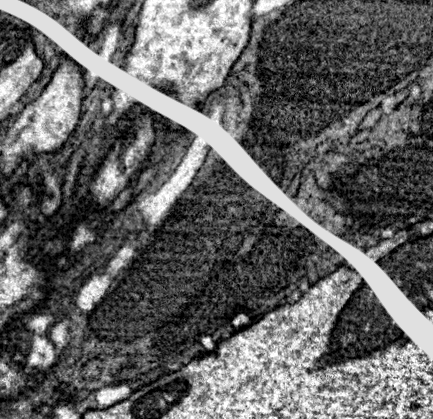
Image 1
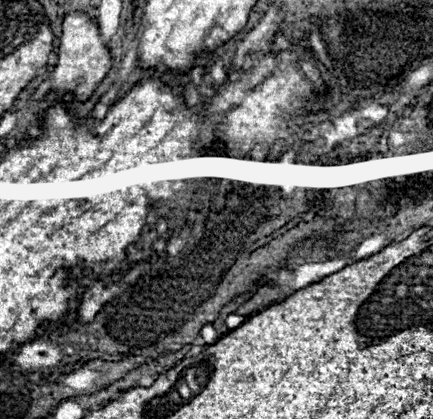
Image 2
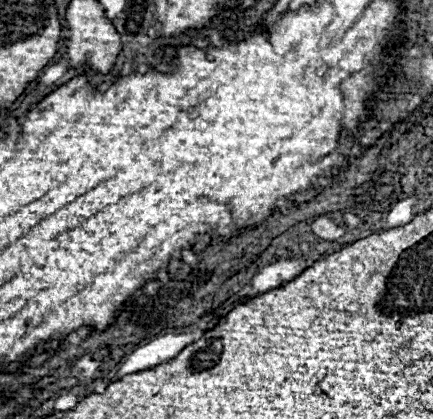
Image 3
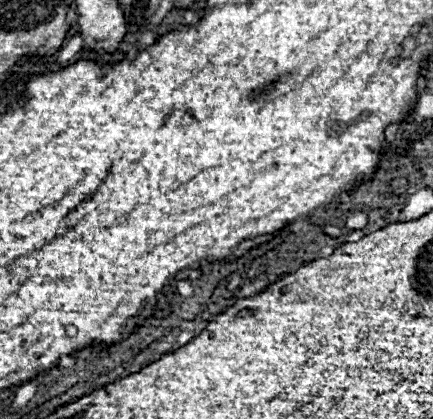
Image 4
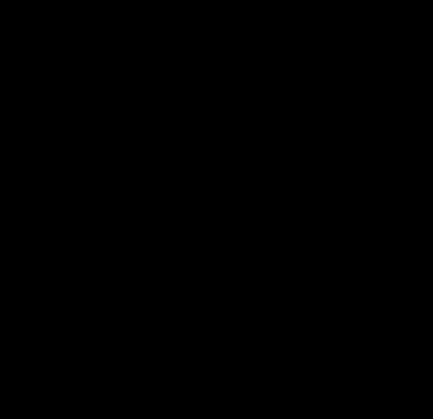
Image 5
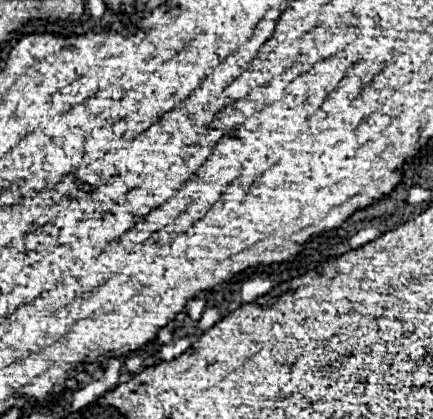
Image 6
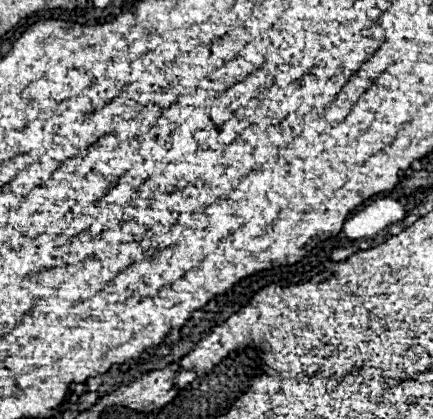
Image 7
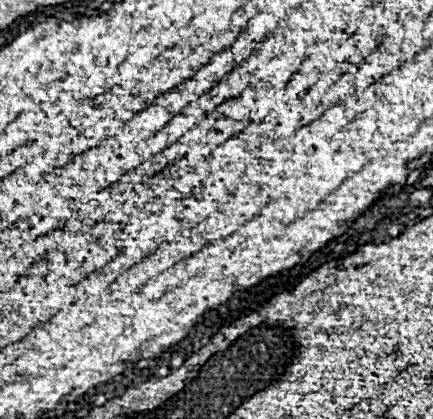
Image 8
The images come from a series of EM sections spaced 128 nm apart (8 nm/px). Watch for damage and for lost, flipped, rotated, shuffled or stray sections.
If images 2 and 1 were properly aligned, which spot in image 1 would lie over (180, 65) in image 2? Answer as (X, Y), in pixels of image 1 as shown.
(187, 66)

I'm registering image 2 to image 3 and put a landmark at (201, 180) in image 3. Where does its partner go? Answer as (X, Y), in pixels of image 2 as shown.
(202, 189)

